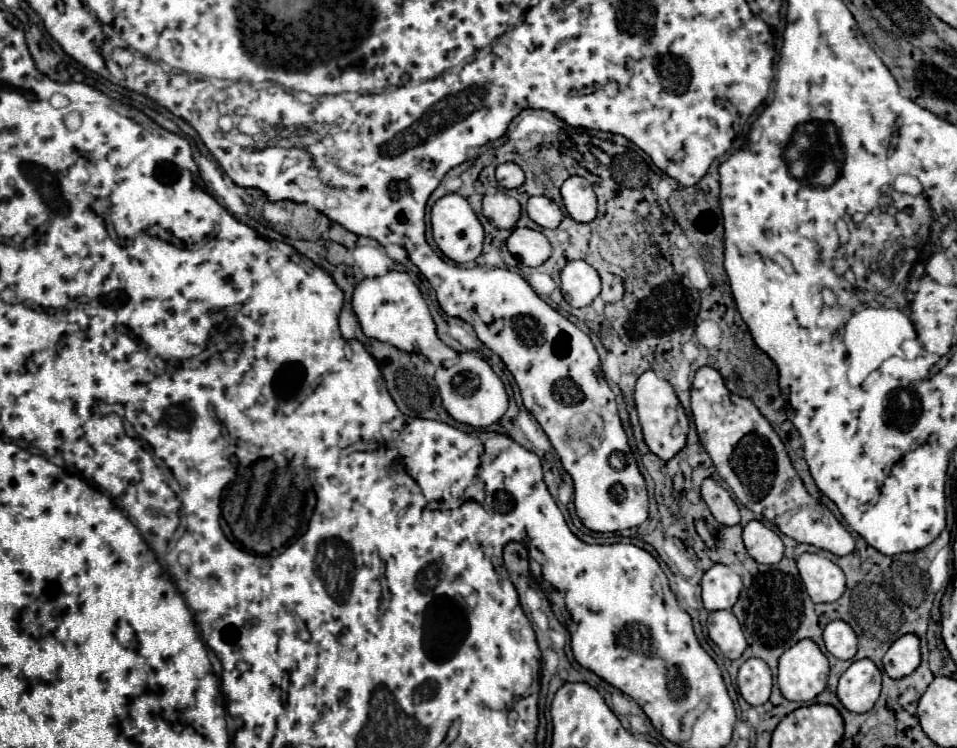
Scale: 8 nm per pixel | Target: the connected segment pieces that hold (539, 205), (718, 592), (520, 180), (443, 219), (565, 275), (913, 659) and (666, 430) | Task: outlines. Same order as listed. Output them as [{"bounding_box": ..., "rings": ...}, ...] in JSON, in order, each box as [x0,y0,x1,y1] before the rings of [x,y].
[{"bounding_box":[527,197,563,229],"rings":[[[529,197],[527,213],[537,225],[545,229],[555,229],[563,219],[563,211],[549,197]]]},{"bounding_box":[701,565,743,611],"rings":[[[727,565],[711,567],[701,581],[703,605],[707,611],[731,609],[743,589],[743,579]]]},{"bounding_box":[497,163,525,189],"rings":[[[503,163],[497,167],[497,181],[505,189],[515,189],[525,183],[525,175],[519,165],[515,163]]]},{"bounding_box":[431,193,485,263],"rings":[[[449,193],[449,195],[441,197],[439,201],[435,201],[433,211],[431,211],[431,223],[433,223],[433,237],[437,241],[437,247],[451,261],[467,263],[467,261],[473,261],[481,255],[485,231],[465,197],[457,195],[457,193]]]},{"bounding_box":[561,261,601,307],"rings":[[[569,261],[561,271],[561,291],[569,305],[587,307],[601,293],[599,273],[585,261]]]},{"bounding_box":[883,633,921,679],"rings":[[[913,633],[899,637],[883,657],[883,667],[887,675],[893,679],[907,677],[919,667],[919,663],[921,663],[921,647],[919,637]]]},{"bounding_box":[635,371,689,459],"rings":[[[645,371],[637,379],[635,405],[637,405],[643,437],[645,437],[645,443],[649,445],[649,449],[655,455],[659,455],[661,459],[675,457],[685,447],[687,431],[689,431],[689,419],[687,419],[683,405],[679,403],[679,397],[677,397],[675,389],[671,387],[671,383],[667,379],[661,379],[655,371]]]}]

